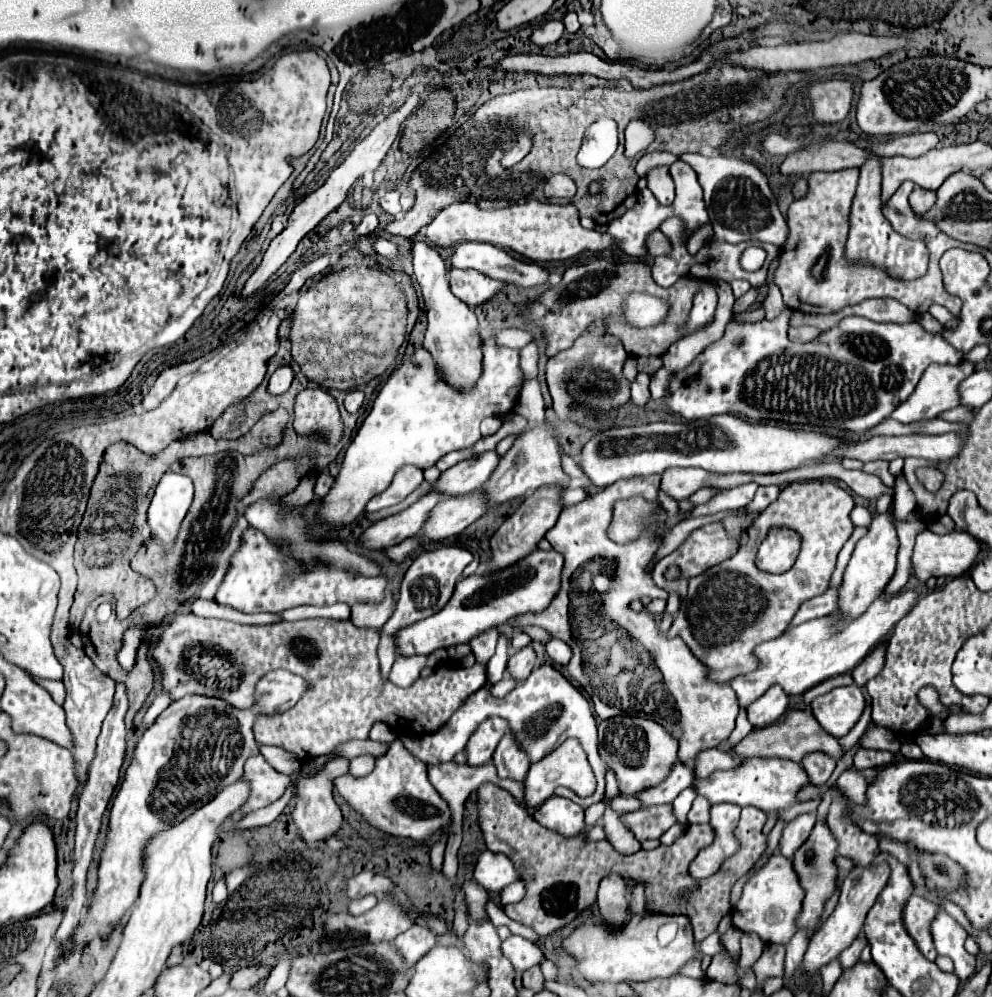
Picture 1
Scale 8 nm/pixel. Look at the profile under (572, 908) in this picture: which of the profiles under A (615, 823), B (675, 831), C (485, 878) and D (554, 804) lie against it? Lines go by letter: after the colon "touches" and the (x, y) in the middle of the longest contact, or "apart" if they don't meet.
A: touches (621, 852)
B: touches (676, 839)
C: touches (506, 856)
D: touches (551, 830)

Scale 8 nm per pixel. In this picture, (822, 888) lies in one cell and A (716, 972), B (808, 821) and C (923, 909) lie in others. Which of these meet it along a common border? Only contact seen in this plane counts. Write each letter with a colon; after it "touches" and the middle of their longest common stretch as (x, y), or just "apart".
A: apart
B: touches (805, 840)
C: apart

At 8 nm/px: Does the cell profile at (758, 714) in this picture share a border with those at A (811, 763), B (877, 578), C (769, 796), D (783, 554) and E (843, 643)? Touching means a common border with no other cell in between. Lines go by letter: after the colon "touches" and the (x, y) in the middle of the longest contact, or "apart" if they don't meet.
A: apart
B: apart
C: apart
D: apart
E: touches (769, 689)

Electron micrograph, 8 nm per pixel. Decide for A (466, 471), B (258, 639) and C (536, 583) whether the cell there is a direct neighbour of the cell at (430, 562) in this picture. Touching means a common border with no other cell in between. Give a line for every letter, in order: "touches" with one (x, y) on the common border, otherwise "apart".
A: apart
B: touches (378, 659)
C: touches (424, 618)

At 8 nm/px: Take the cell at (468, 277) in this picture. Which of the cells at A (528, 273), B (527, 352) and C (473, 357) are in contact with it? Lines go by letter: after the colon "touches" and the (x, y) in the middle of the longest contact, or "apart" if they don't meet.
A: touches (478, 272)
B: apart
C: touches (452, 292)

